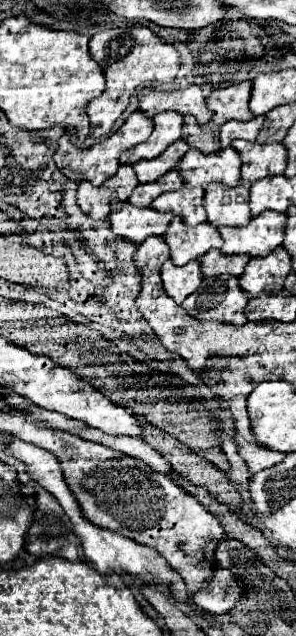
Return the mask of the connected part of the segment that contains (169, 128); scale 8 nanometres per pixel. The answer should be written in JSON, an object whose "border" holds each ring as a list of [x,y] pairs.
{"border":[[[169,110],[165,114],[157,114],[153,122],[155,122],[155,128],[149,140],[141,142],[141,146],[133,146],[133,150],[125,150],[125,154],[121,154],[121,164],[135,164],[137,160],[143,160],[143,158],[155,158],[169,144],[181,138],[181,126],[183,126],[181,114],[173,114]]]}

